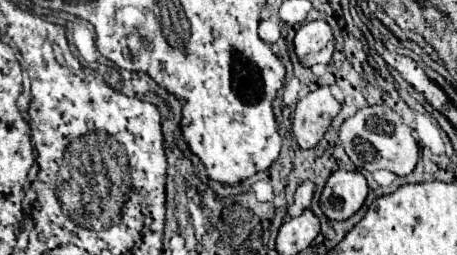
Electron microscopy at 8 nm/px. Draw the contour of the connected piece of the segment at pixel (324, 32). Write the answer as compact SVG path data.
M314 20L302 24L294 36L294 54L306 68L328 64L334 54L334 36L328 22Z

